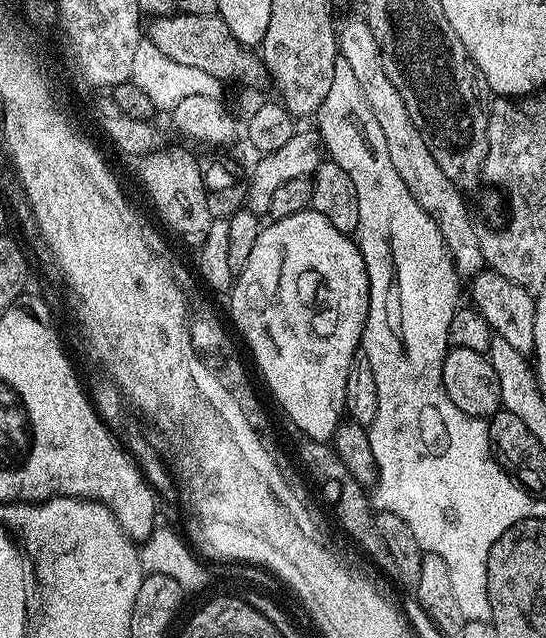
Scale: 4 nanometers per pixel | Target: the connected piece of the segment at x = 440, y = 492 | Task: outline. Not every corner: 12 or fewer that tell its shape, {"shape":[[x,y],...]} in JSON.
{"shape":[[351,64],[315,115],[359,196],[373,503],[466,621],[510,476],[443,386],[461,276]]}

